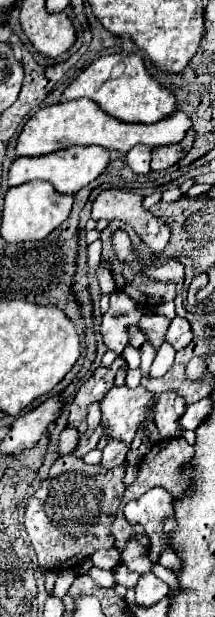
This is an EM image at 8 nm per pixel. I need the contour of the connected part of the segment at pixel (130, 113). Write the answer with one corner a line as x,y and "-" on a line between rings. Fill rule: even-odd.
106,55
96,59
92,65
88,65
62,93
62,101
88,97
92,99
102,111
106,111
110,117
128,121
128,123
156,123
164,117
168,117
174,111
176,97
164,89
146,69
140,55
-
116,67
122,67
122,73
118,73

